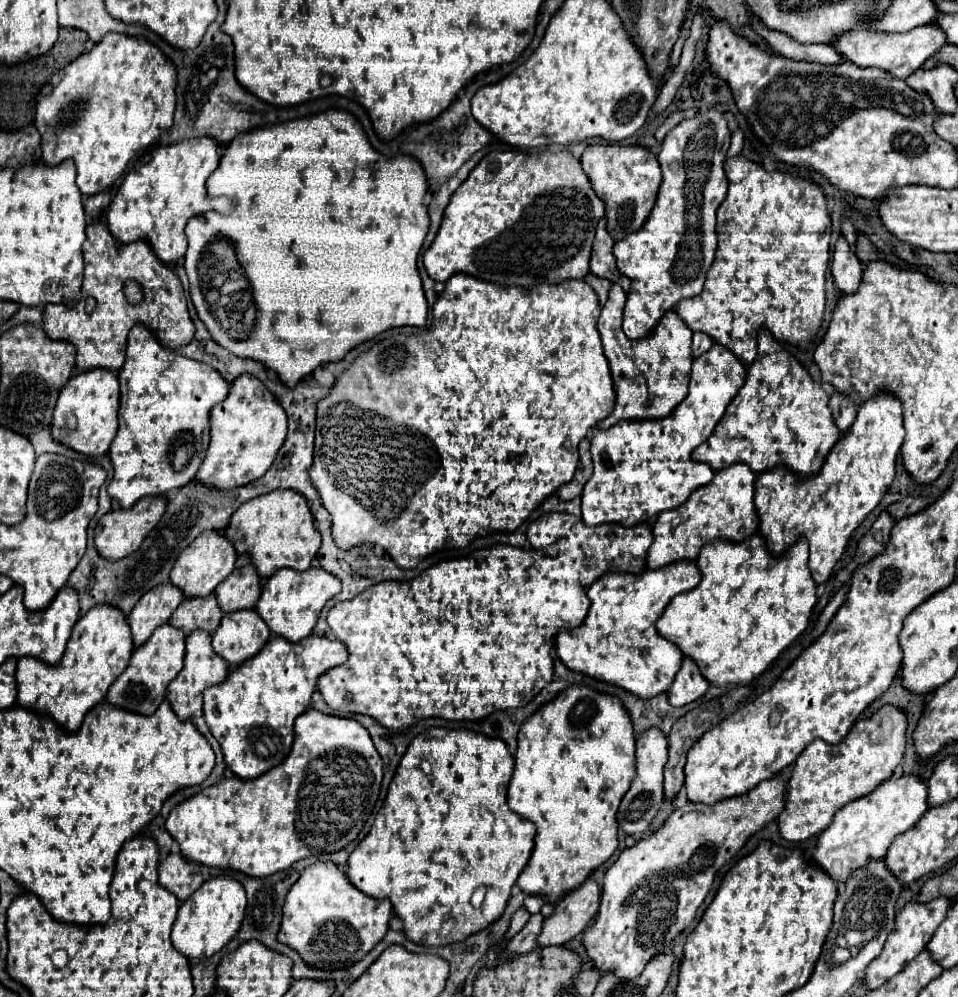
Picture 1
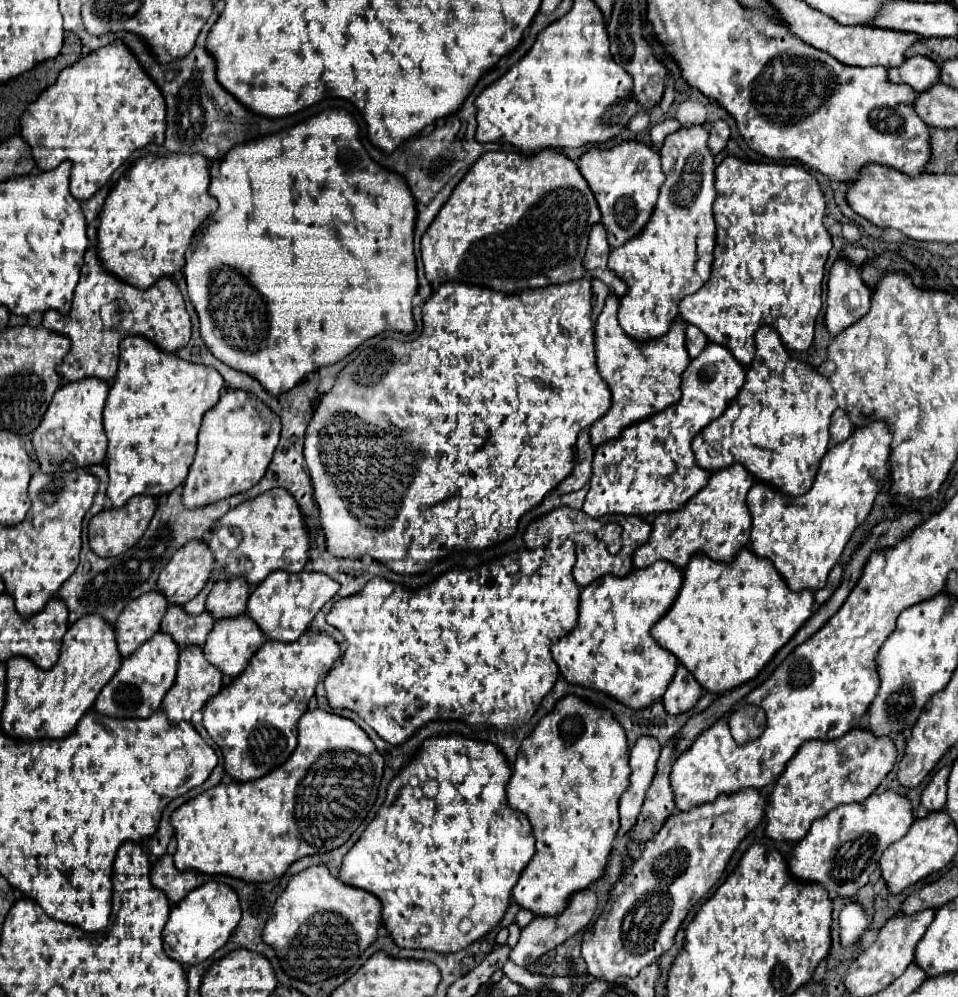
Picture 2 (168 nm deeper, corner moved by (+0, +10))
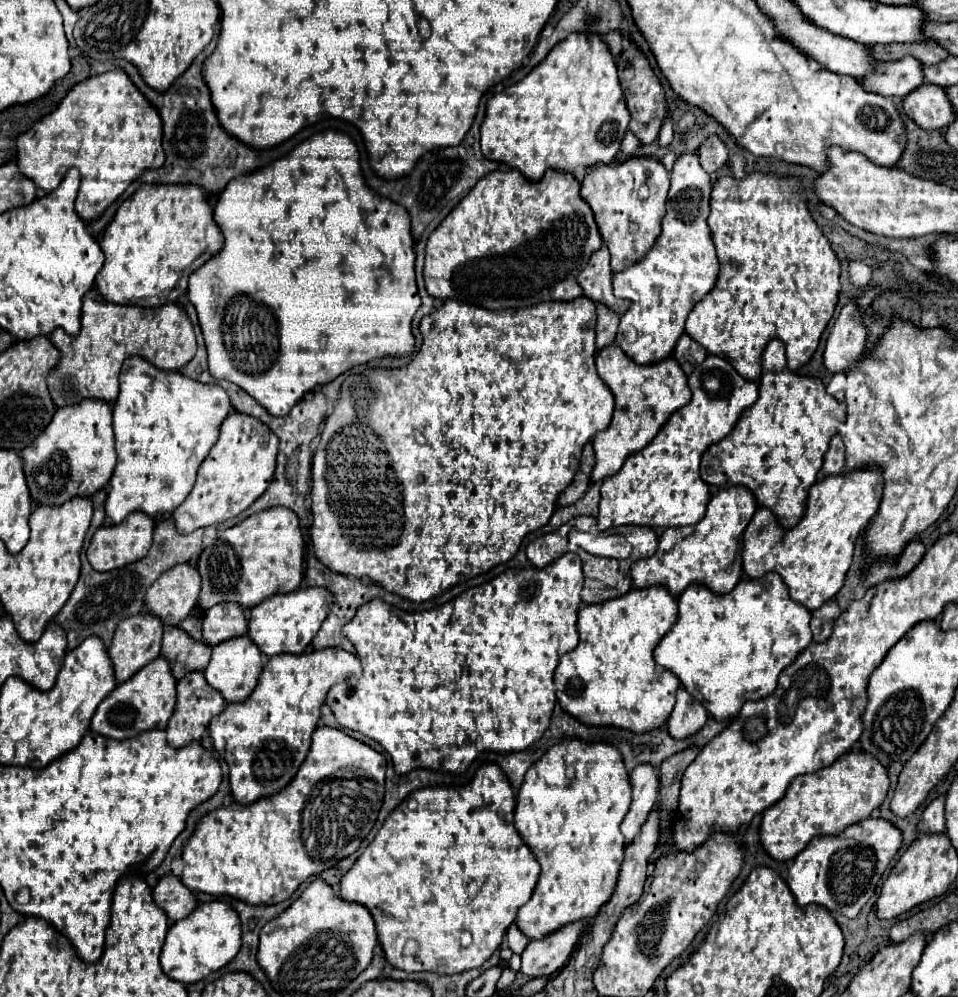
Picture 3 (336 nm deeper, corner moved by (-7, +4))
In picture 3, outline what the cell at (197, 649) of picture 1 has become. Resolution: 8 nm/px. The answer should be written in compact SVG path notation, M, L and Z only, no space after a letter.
M194 671L188 673L186 677L182 677L178 681L178 699L176 699L176 707L174 713L168 721L166 727L166 735L170 745L174 747L182 747L188 745L190 741L200 741L204 729L210 725L210 721L224 709L224 697L218 689L214 689L210 683L206 683L206 677L202 671Z

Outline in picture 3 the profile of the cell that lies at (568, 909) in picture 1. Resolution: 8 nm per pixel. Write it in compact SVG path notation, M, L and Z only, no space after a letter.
M582 919L576 923L564 925L564 929L558 929L556 933L550 933L550 937L532 939L526 949L522 951L522 973L528 977L542 977L558 971L574 951L582 931L590 925L590 921Z

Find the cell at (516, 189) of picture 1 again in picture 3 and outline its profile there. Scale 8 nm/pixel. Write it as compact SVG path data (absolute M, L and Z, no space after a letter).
M498 169L498 171L492 171L486 177L482 177L482 181L478 181L478 185L474 185L474 189L430 233L428 245L426 245L426 265L424 265L426 291L432 297L438 297L438 299L456 299L456 301L478 305L478 307L486 307L486 309L492 309L492 311L498 311L498 309L518 309L518 307L528 307L528 305L542 303L542 301L570 301L570 299L576 299L576 297L582 295L582 287L578 285L576 277L588 265L590 255L602 245L602 237L598 233L600 231L598 231L596 221L594 221L594 213L592 213L590 205L582 199L580 183L574 179L572 173L548 169L540 181L530 181L530 179L526 181L526 177L518 169L508 169L508 171L500 171Z

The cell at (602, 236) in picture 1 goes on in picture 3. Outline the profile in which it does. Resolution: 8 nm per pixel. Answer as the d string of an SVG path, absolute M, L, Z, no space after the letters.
M606 245L592 253L588 267L578 275L578 283L582 285L588 299L592 299L594 303L604 303L620 315L630 307L628 299L618 299L612 293L612 269Z

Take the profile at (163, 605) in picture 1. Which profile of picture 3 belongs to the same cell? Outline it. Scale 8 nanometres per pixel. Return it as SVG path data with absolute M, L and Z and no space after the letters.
M138 613L118 623L114 641L108 647L118 683L130 679L160 655L162 627L162 621L152 613Z

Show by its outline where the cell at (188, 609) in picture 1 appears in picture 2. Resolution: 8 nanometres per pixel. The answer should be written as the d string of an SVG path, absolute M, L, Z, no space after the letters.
M171 605L161 619L161 631L171 635L173 641L183 649L189 645L203 647L209 631L213 629L213 617L209 613L201 613L197 617L187 615L181 607Z

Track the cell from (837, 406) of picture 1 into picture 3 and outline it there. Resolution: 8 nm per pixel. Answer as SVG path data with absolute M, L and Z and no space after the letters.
M836 433L830 441L830 449L824 457L824 475L830 475L830 473L840 473L842 467L846 465L846 449L844 449L844 443L840 439L840 435Z

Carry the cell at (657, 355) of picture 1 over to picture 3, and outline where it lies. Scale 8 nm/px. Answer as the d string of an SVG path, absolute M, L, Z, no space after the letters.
M612 343L596 353L596 369L602 381L614 393L616 409L614 409L614 417L608 429L600 431L592 441L594 453L596 453L592 481L600 481L608 475L614 475L630 453L644 449L656 437L660 427L670 419L674 411L690 403L690 389L686 385L686 373L682 371L674 355L658 363L638 365L616 343Z

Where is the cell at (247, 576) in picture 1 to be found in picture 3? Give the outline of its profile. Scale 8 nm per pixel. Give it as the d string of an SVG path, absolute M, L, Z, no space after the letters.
M218 603L204 613L204 641L218 645L220 641L246 635L246 613L238 603Z

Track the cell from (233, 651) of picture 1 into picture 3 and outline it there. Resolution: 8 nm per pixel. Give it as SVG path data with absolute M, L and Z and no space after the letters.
M242 635L242 637L232 637L228 641L222 641L214 647L212 651L212 659L208 663L208 667L204 669L204 675L206 675L206 681L214 687L214 689L220 689L220 693L224 695L224 699L228 703L238 703L238 701L244 701L246 697L250 697L250 693L254 691L256 687L256 681L258 681L258 675L262 671L262 653L258 649L258 645L254 645L254 641L250 641L248 635Z

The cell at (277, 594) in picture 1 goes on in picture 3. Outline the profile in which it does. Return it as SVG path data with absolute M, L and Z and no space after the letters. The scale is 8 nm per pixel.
M306 587L294 593L276 593L274 597L262 601L262 605L250 609L248 635L260 647L260 651L270 657L278 653L304 653L328 617L330 609L334 607L334 601L334 595L324 587Z

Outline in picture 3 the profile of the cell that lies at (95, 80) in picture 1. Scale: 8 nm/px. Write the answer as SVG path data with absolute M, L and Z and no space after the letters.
M118 67L76 83L56 111L36 121L16 145L18 167L44 191L56 189L68 167L78 167L78 215L84 221L98 219L144 169L164 165L160 113Z

